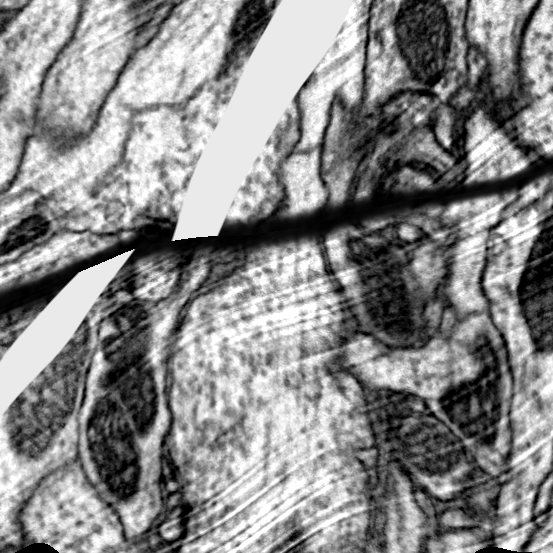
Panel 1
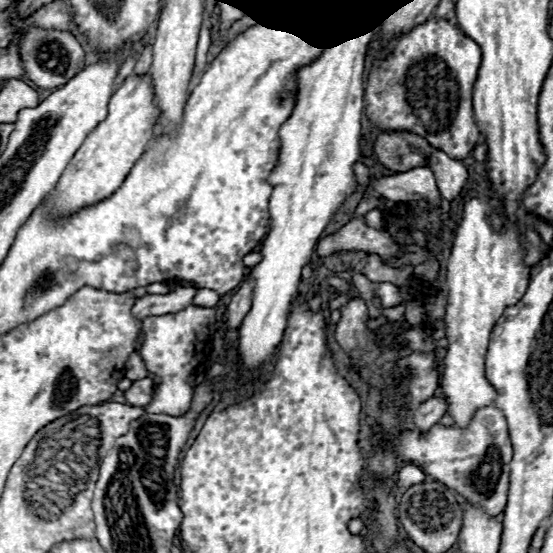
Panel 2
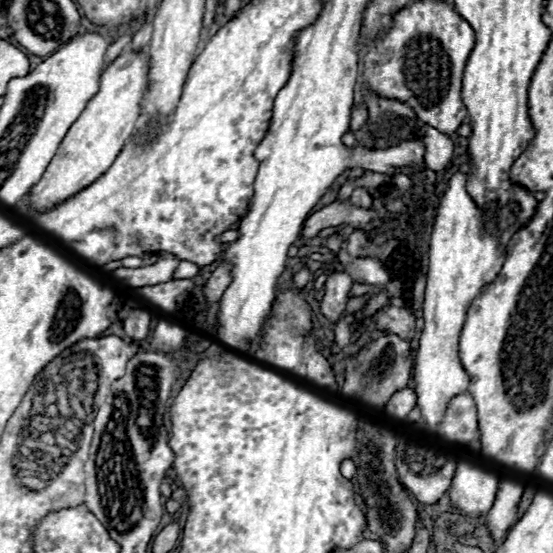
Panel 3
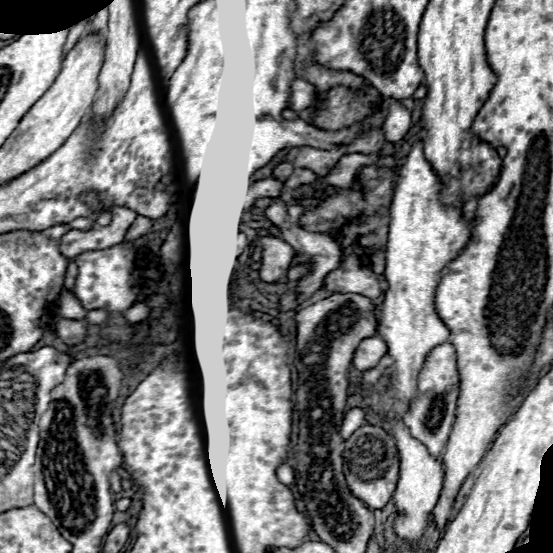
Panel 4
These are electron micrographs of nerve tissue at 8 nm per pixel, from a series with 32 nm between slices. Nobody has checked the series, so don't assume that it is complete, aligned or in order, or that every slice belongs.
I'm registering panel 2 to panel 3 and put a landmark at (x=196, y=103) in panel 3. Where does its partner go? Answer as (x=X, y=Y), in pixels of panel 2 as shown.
(x=200, y=132)

